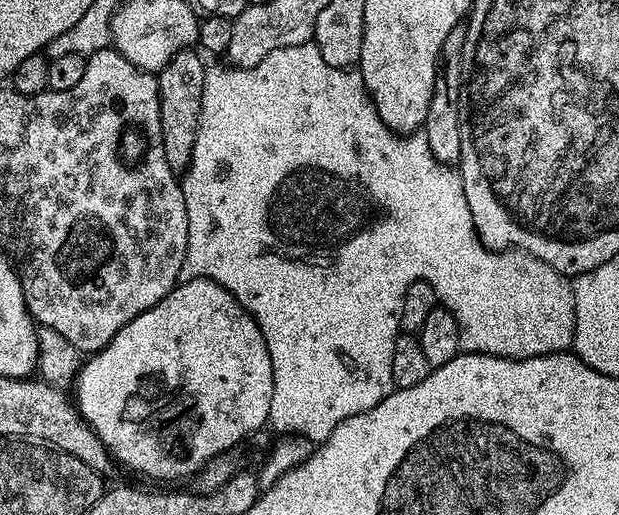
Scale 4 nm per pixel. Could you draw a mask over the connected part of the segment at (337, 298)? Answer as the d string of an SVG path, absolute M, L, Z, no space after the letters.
M312 41L304 43L303 45L288 47L287 49L275 49L271 53L267 53L264 61L254 67L238 67L228 70L229 71L213 71L213 69L209 69L205 72L201 124L195 137L195 149L191 153L191 161L189 162L189 166L185 168L183 178L180 180L183 201L187 209L187 229L189 230L187 253L181 266L181 279L210 279L219 285L223 285L223 289L230 291L236 299L248 301L245 303L245 311L259 325L259 329L263 333L263 341L267 345L267 353L271 357L273 396L271 397L271 409L269 410L269 423L274 432L277 430L277 433L302 435L304 439L309 439L315 445L320 445L324 443L327 437L331 437L335 425L339 425L351 415L357 415L366 407L374 407L377 402L385 399L387 385L385 387L380 377L391 376L390 361L393 356L395 329L400 328L401 325L401 296L403 293L407 293L407 285L411 285L420 279L427 281L427 285L431 285L431 289L435 289L438 304L446 307L455 317L455 321L459 325L459 341L461 342L462 352L471 355L494 355L495 357L503 357L504 359L530 359L536 355L550 355L556 351L569 351L570 348L572 348L573 338L575 337L575 297L573 296L572 282L570 282L566 276L559 274L554 267L547 265L543 261L539 261L539 257L535 257L526 251L516 249L491 251L489 248L484 247L481 240L477 238L477 228L473 225L471 205L467 205L467 193L463 193L463 181L461 180L460 170L454 169L448 163L440 163L431 153L424 134L401 134L393 131L386 125L379 117L379 113L375 109L373 102L369 100L368 93L365 92L365 82L361 80L360 70L346 69L344 67L334 68L331 65L327 65L327 61L323 61L323 53L319 53L317 44Z

